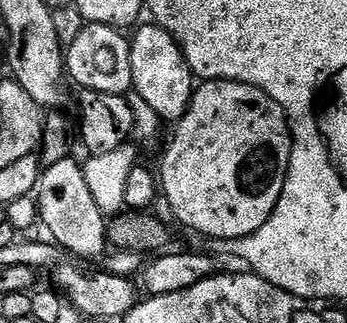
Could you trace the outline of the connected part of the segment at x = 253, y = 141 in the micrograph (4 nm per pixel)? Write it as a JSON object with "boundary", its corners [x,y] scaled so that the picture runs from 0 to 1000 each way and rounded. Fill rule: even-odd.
{"boundary":[[[611,245],[576,254],[559,272],[550,322],[539,328],[539,344],[524,368],[501,384],[501,393],[504,421],[496,424],[493,446],[484,449],[481,471],[470,480],[464,604],[484,616],[507,681],[516,690],[527,687],[545,712],[565,715],[573,728],[599,728],[608,740],[686,746],[720,734],[732,715],[752,709],[752,697],[764,697],[764,684],[781,669],[798,622],[810,610],[833,523],[833,498],[839,495],[839,409],[827,402],[827,359],[818,344],[752,276],[741,276],[729,263],[706,263],[683,251],[648,251],[646,245]]]}

